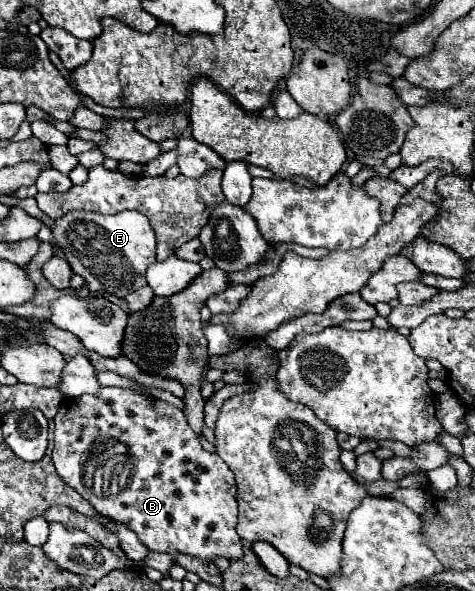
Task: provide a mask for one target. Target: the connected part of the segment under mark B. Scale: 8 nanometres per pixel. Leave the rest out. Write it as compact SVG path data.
M100 387L96 395L66 399L54 423L52 461L62 481L80 493L100 515L132 529L150 551L184 553L206 561L216 557L236 561L244 555L242 539L236 533L238 503L234 473L216 453L202 449L198 435L188 427L180 409L130 389Z

